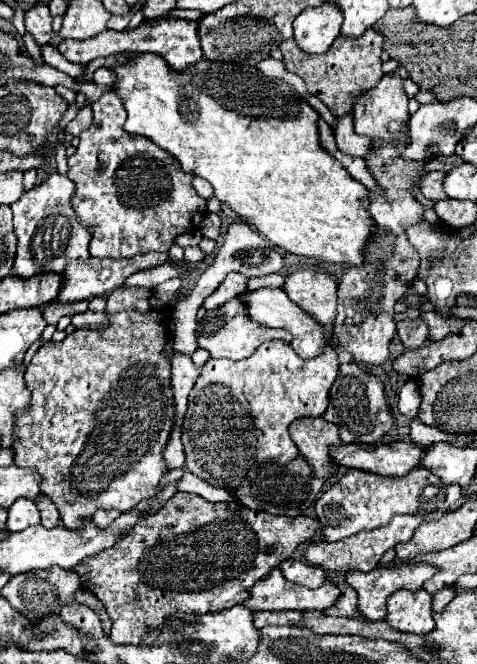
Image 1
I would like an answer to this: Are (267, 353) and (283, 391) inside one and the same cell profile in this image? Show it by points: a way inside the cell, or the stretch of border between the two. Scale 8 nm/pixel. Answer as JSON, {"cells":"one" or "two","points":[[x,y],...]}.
{"cells":"one","points":[[265,376]]}

